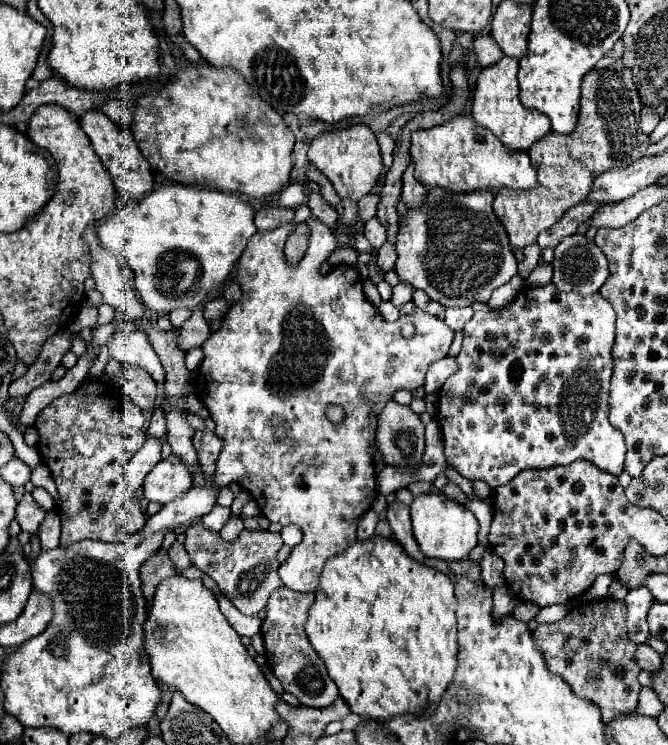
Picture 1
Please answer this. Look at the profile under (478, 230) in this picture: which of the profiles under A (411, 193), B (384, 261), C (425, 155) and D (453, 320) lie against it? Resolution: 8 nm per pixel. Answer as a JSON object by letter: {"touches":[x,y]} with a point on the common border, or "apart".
{"A":{"touches":[418,205]},"B":{"touches":[397,255]},"C":{"touches":[459,192]},"D":{"touches":[457,306]}}

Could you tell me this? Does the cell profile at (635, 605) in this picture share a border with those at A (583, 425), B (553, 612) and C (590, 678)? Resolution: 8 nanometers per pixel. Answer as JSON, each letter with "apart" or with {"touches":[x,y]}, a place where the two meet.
{"A":"apart","B":"apart","C":{"touches":[625,625]}}

